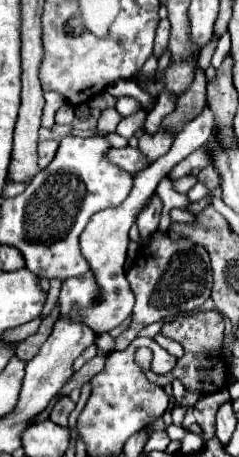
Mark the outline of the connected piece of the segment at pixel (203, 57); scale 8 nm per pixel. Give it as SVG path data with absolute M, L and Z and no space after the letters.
M217 40L209 42L209 44L205 46L205 50L201 50L201 54L199 54L199 68L203 68L203 70L207 70L207 68L209 68L209 64L211 64L211 56L213 56L215 46L217 46Z

